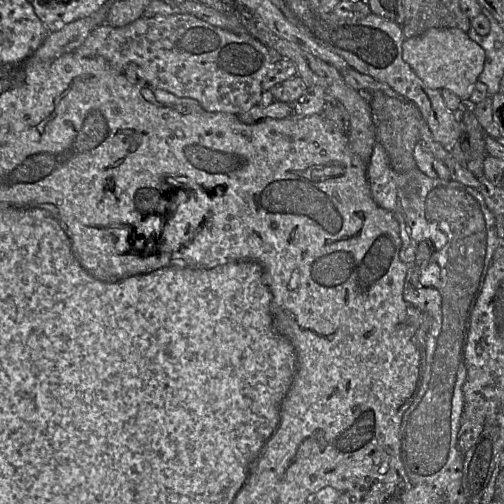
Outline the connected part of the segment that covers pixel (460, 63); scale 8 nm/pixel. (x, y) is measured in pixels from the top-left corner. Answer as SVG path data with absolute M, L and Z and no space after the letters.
M430 28L419 36L405 38L402 58L431 89L447 88L468 106L473 85L483 70L485 51L459 28Z

